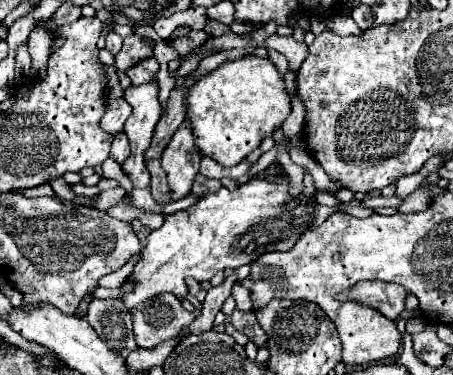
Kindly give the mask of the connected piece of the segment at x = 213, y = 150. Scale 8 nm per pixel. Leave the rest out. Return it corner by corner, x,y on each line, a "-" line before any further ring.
244,55
242,59
226,61
212,73
200,75
186,93
186,119
192,125
194,143
198,151
204,157
212,157
224,167
232,167
242,159
246,159
248,153
252,153
262,143
264,137
272,135
272,131
282,125
282,121
290,115
290,111
292,111
290,97
284,89
284,81
278,75
278,69
268,57
258,55

